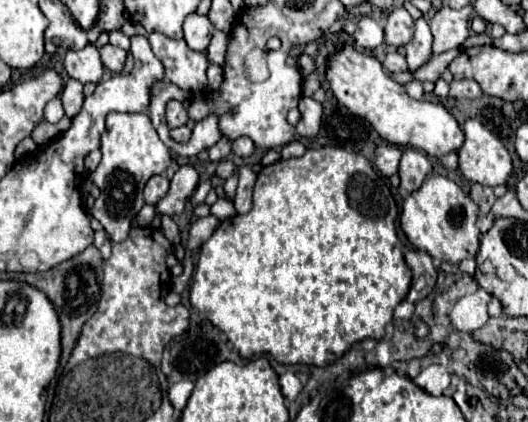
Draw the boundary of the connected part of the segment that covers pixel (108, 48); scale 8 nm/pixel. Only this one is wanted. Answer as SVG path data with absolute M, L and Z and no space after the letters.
M103 45L99 47L99 53L101 53L101 61L107 69L111 69L113 73L121 73L123 65L125 65L125 57L127 53L119 47L113 47L113 45Z

